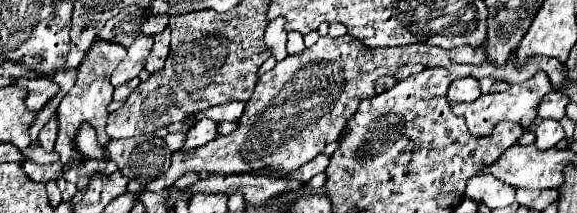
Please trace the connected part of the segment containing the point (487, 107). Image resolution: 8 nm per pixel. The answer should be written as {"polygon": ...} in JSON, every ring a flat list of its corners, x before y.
{"polygon":[[537,71,531,79,523,81,521,85,511,85,507,91,503,93,491,93,491,95,481,95,477,101,473,103,458,103,452,105,452,111,455,115,462,115,467,119,467,127,469,133,475,137,483,137,489,135,491,129,499,123,499,121,513,121,519,123,521,127,529,127,531,121,535,119,535,105,539,103,539,99,543,95,547,95,553,89,549,77,541,71]]}

